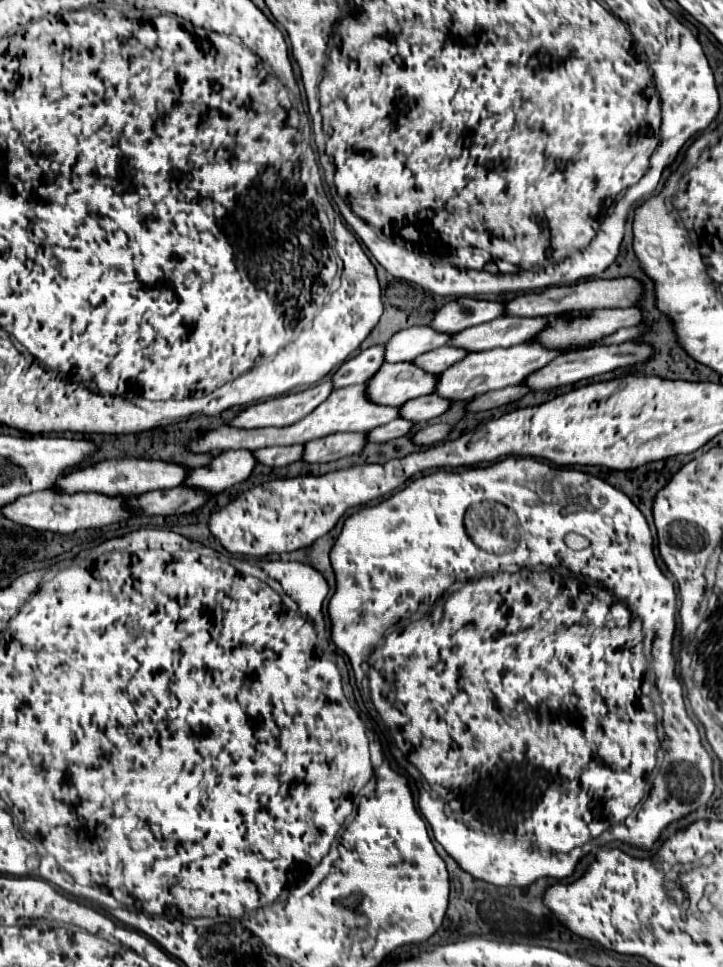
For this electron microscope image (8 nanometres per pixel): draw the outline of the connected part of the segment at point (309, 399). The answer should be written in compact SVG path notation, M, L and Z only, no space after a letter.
M328 380L328 382L320 382L318 386L306 388L302 392L258 402L258 404L248 406L230 424L240 426L240 428L290 426L290 424L302 420L304 416L308 416L316 406L320 406L330 396L332 390L334 390L334 384Z

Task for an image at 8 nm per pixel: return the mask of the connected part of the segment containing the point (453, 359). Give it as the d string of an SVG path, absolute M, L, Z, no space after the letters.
M444 346L444 348L436 348L420 358L416 358L416 364L422 368L422 370L428 370L428 372L444 372L446 368L454 366L456 362L460 362L460 358L466 358L468 356L468 350L464 348L454 348L454 346Z

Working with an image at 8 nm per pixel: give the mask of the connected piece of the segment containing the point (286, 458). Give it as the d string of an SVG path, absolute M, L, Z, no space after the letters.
M294 444L294 446L272 446L272 448L260 448L254 452L258 462L266 466L288 466L304 456L304 446Z

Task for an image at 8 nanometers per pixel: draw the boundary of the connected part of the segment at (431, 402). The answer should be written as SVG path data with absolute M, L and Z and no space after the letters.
M428 394L428 396L414 398L412 402L406 402L402 406L404 414L400 414L400 416L420 424L420 422L428 422L436 416L442 416L450 408L450 404L452 404L452 400L448 400L448 398L442 398L438 394Z

